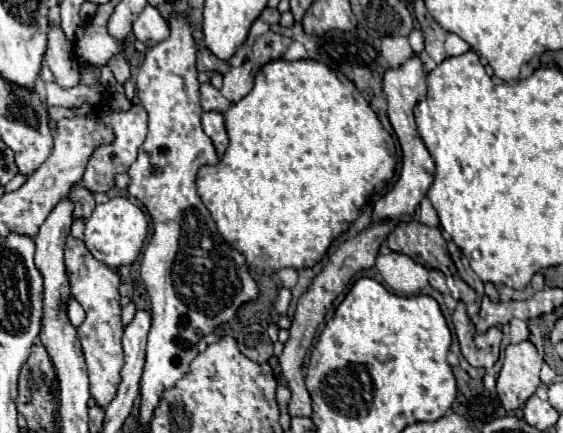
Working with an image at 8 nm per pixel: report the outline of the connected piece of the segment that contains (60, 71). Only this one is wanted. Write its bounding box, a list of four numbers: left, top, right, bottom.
[45,25,79,87]

